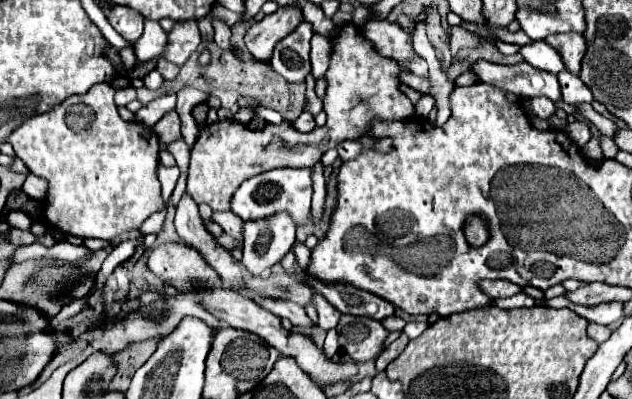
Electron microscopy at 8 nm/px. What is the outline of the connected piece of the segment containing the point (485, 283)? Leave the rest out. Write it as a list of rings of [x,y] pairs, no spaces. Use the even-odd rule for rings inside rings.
[[[482,280],[480,282],[480,290],[484,294],[488,294],[492,300],[496,300],[496,298],[518,294],[522,288],[512,284],[512,282],[506,282],[506,280]]]

